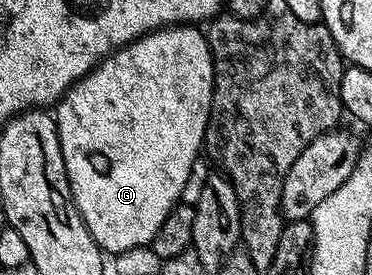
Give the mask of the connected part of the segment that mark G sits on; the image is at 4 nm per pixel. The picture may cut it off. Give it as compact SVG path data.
M178 24L167 28L159 28L133 40L124 48L109 53L97 67L89 71L82 80L77 80L65 91L65 95L55 105L57 121L57 137L63 150L65 173L69 179L69 189L73 195L73 204L77 213L83 218L91 238L101 247L102 253L116 254L123 250L131 250L135 246L152 245L159 226L163 226L163 218L171 214L173 207L179 203L183 186L187 186L187 174L191 174L191 166L198 160L205 142L205 127L209 121L211 98L213 97L213 55L209 49L206 33L200 27Z

